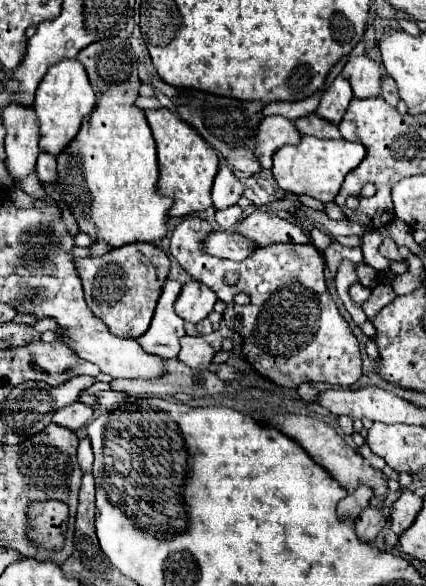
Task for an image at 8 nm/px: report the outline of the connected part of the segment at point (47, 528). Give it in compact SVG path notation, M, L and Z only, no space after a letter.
M50 500L30 506L30 520L34 520L34 540L44 548L62 548L64 530L68 522L68 506Z

